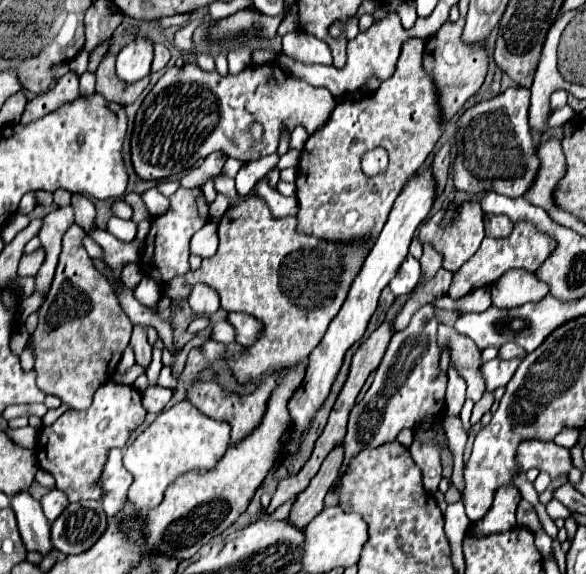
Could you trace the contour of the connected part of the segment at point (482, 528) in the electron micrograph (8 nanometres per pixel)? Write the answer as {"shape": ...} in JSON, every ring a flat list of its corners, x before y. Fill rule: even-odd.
{"shape":[[512,483,498,487,494,493,494,503,486,513,486,517,472,523,466,533,474,537,486,537,490,533,502,533,512,529,512,523,516,523,518,501,520,501,520,493]]}

